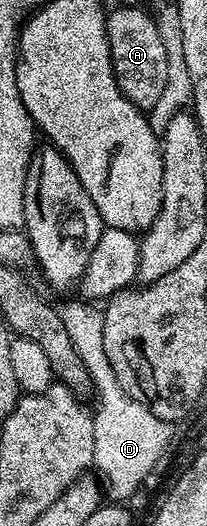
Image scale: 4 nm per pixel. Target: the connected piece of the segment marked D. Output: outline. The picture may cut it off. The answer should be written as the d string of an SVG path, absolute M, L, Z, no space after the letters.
M72 300L59 307L62 324L69 333L86 370L91 377L93 393L98 402L94 405L94 456L93 467L106 476L105 491L116 502L127 501L153 470L161 458L172 436L173 425L156 417L144 404L138 403L118 384L114 368L105 352L103 333L105 331L104 311L95 303L86 300Z

